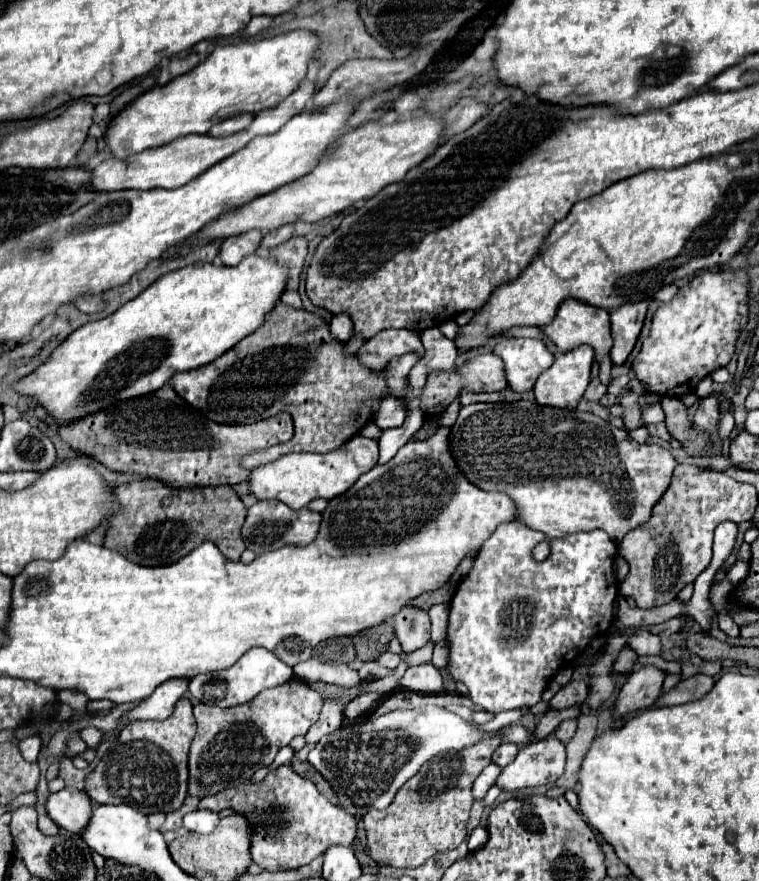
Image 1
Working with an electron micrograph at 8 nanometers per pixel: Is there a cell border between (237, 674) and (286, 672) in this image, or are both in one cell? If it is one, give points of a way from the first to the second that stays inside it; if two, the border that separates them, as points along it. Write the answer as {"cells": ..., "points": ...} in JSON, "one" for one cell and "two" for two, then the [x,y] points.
{"cells":"one","points":[[266,662]]}

